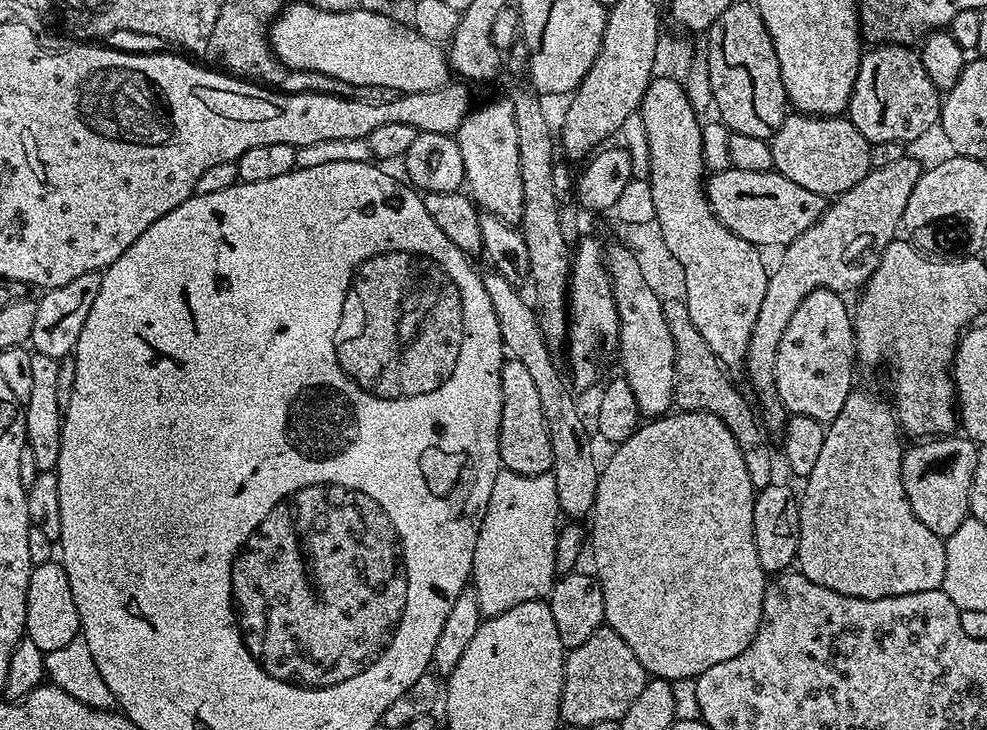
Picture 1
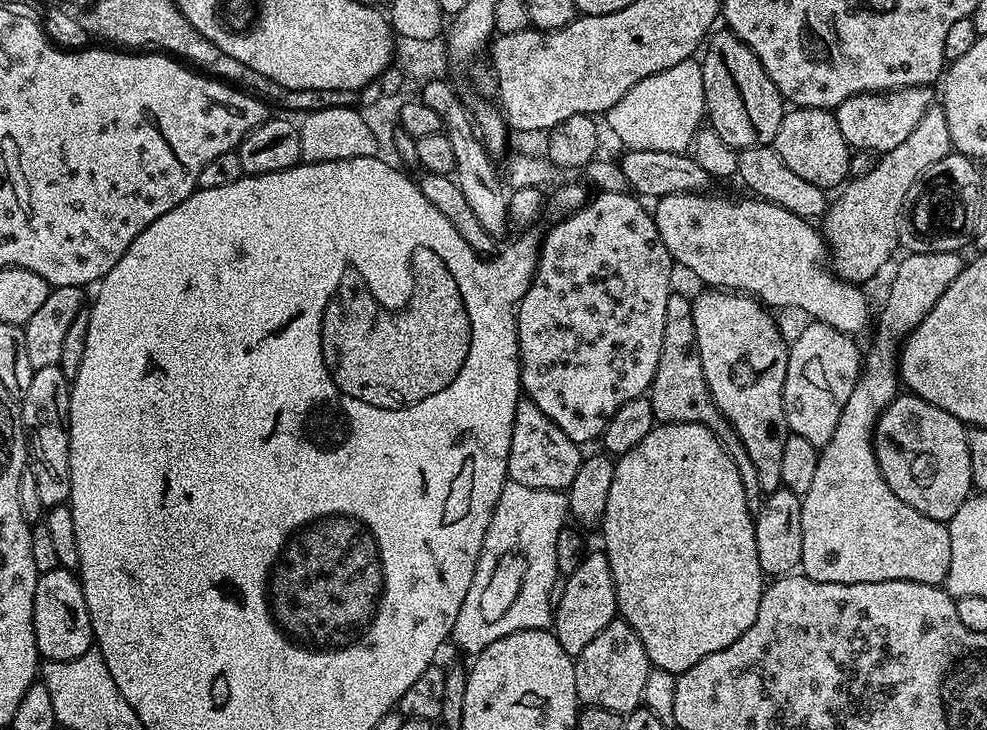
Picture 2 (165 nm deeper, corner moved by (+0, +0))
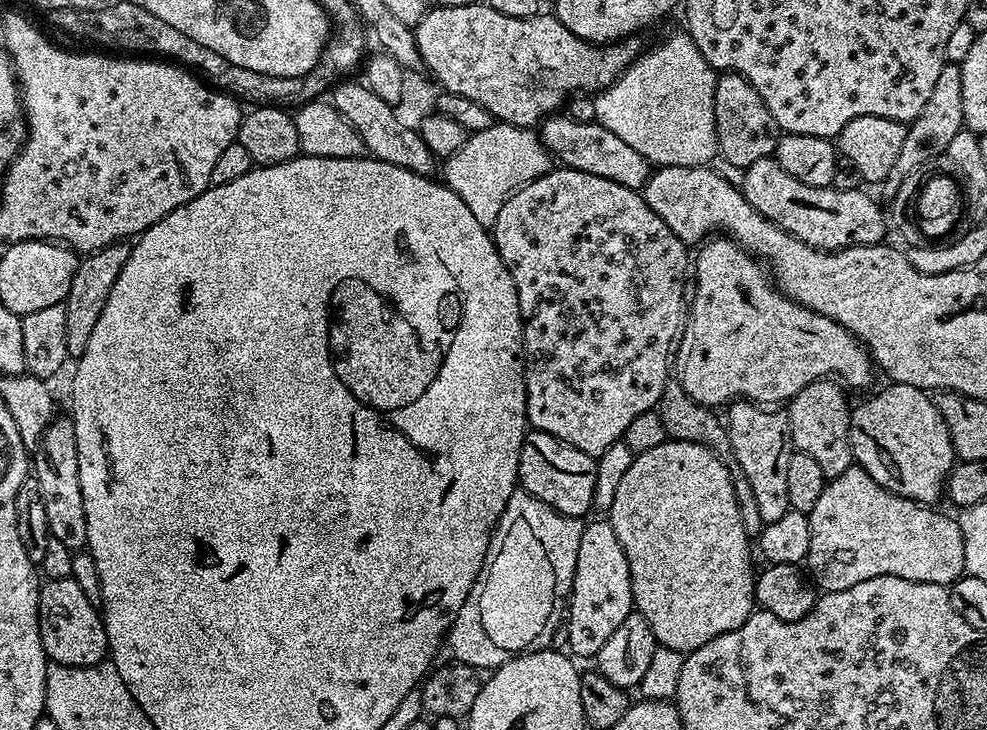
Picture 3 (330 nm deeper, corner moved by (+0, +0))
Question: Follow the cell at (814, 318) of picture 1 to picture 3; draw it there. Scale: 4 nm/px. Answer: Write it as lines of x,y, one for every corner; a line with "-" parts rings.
835,379
815,380
798,390
796,397
786,404
793,449
810,454
810,458
814,458
818,466
822,466
825,477
828,478
842,474
854,464
850,446
852,413
843,391
845,392
845,389

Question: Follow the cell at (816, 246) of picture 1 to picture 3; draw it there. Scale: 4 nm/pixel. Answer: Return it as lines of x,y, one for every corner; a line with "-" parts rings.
945,62
941,72
938,74
938,82
934,82
934,91
930,94
930,102
922,106
922,114
917,120
908,124
906,142
902,142
902,154
898,154
898,162
890,170
887,183
898,186
903,182
905,176
916,168
921,168
927,160
934,156
943,156
947,153
954,134
965,127
964,111
962,110
962,74
959,64

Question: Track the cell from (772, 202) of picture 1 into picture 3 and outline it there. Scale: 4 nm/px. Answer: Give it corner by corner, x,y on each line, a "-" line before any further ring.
553,114
539,125
538,135
545,148
563,167
598,174
598,178
610,178
610,182
618,182
618,186
637,190
643,189
650,175
648,160
642,158
638,150
626,146
622,138
610,134
610,130
601,124
576,121
567,114

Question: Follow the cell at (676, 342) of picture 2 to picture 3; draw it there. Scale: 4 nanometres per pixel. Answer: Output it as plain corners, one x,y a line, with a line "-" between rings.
670,382
664,388
658,411
662,418
662,426
671,439
685,440
686,442
706,446
706,450
710,450
723,462
732,479
734,494
738,502
738,514
742,514
742,526
749,538
759,537
761,530
764,528
762,514
758,514
758,502
754,502
754,490
750,490
750,482
746,482
746,474
742,474
742,466
738,466
738,462
734,458
730,438
728,437
728,429
722,423
721,417
719,420
713,409
705,408
703,404
694,402
694,398
690,398
686,394
686,390
682,390
682,386
675,382

